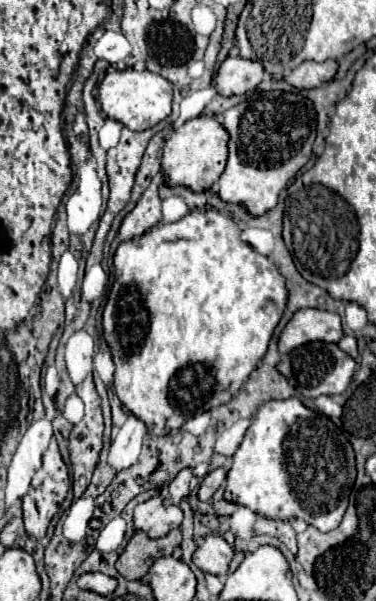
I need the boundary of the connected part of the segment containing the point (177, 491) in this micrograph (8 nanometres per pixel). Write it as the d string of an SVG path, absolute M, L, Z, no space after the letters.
M184 468L178 472L178 476L168 484L168 494L170 494L170 502L172 504L180 504L182 498L186 498L190 494L190 480L194 478L190 468Z

